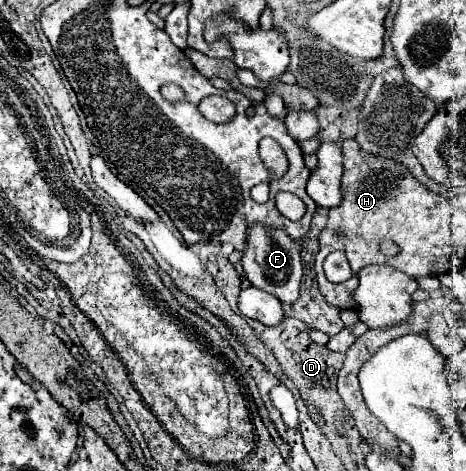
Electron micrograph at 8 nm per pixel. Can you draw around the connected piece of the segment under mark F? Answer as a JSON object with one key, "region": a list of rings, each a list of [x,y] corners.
{"region":[[[251,224],[249,226],[249,238],[247,248],[241,258],[243,270],[249,278],[249,282],[261,290],[269,290],[273,296],[277,296],[285,306],[291,306],[293,300],[299,296],[299,284],[303,276],[303,264],[301,264],[301,246],[297,240],[293,240],[285,230],[269,228],[265,224]]]}

